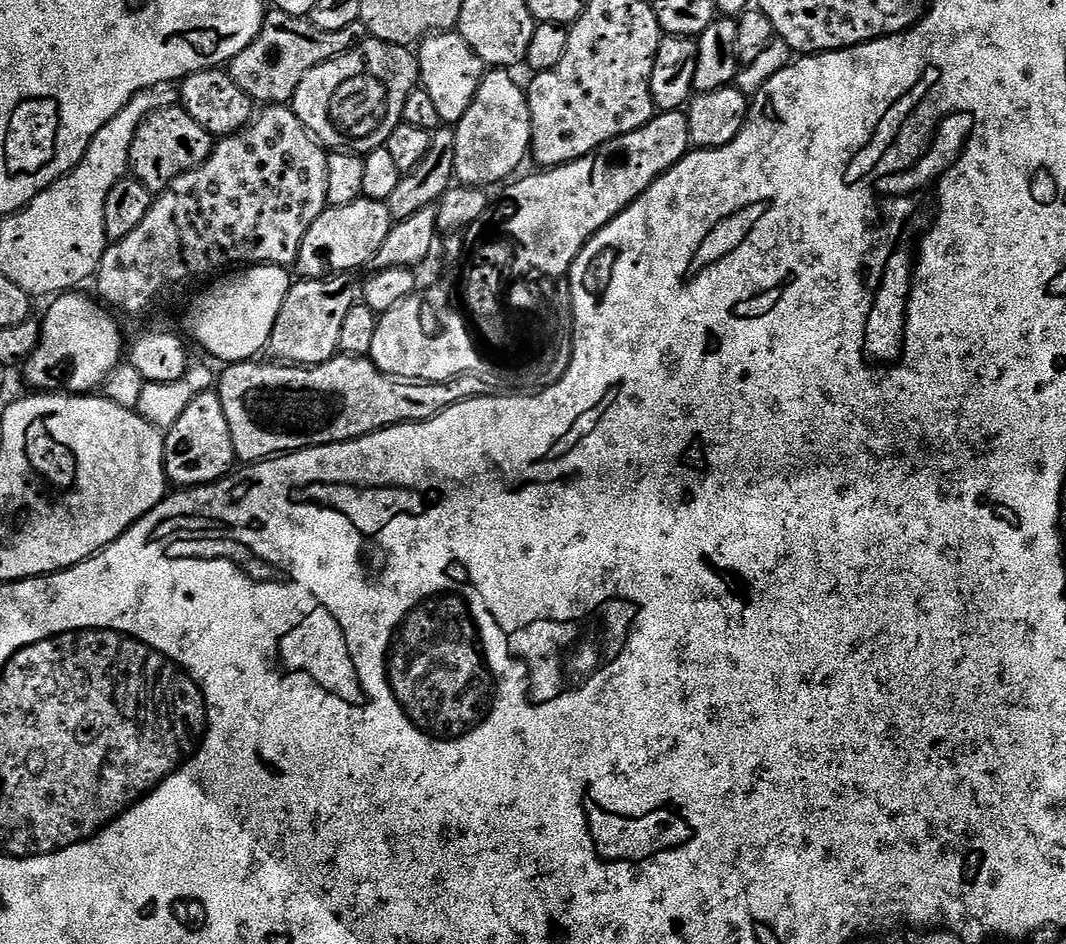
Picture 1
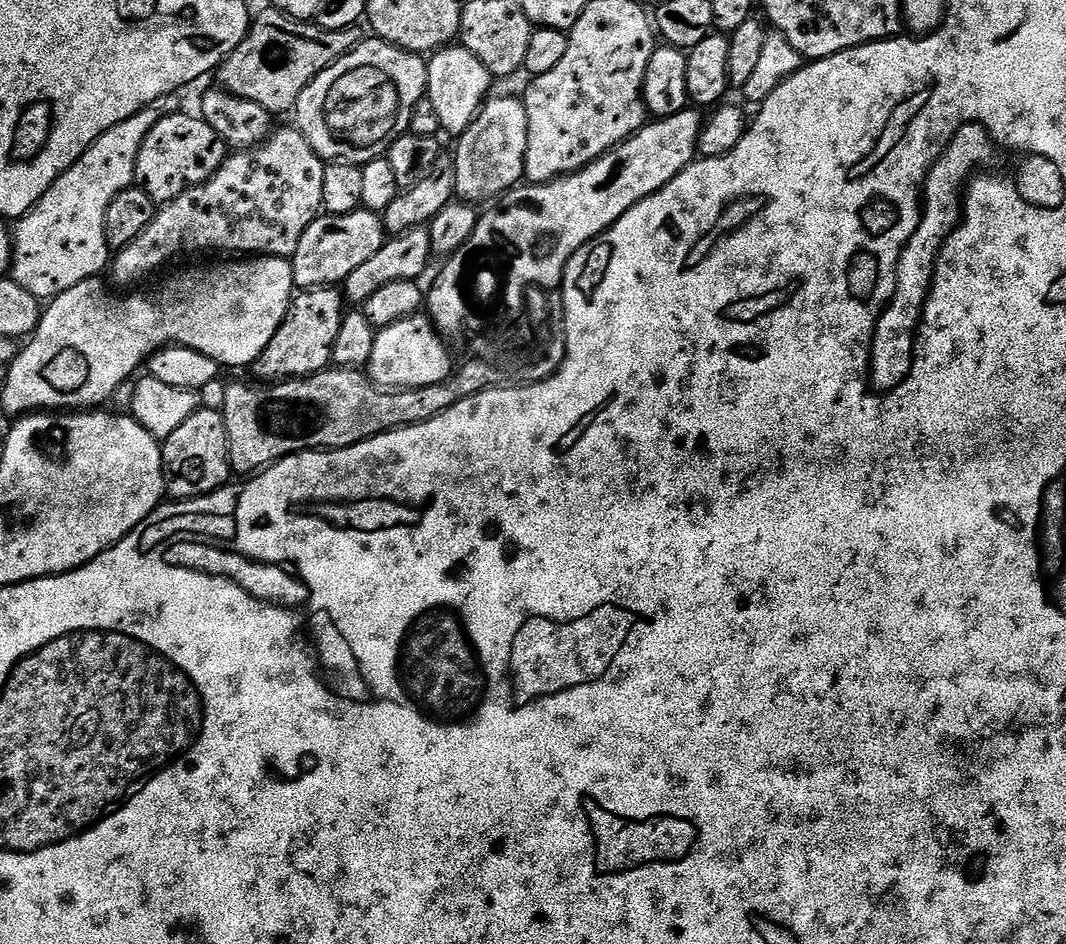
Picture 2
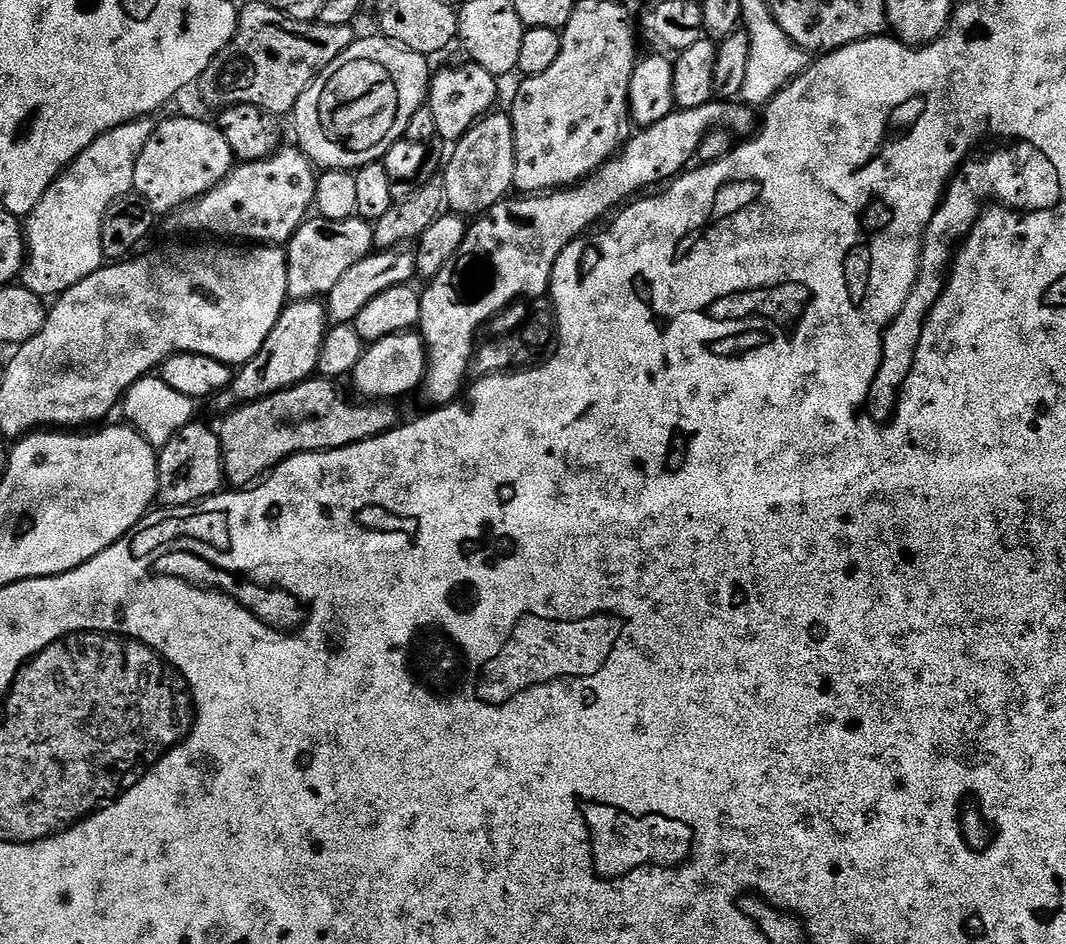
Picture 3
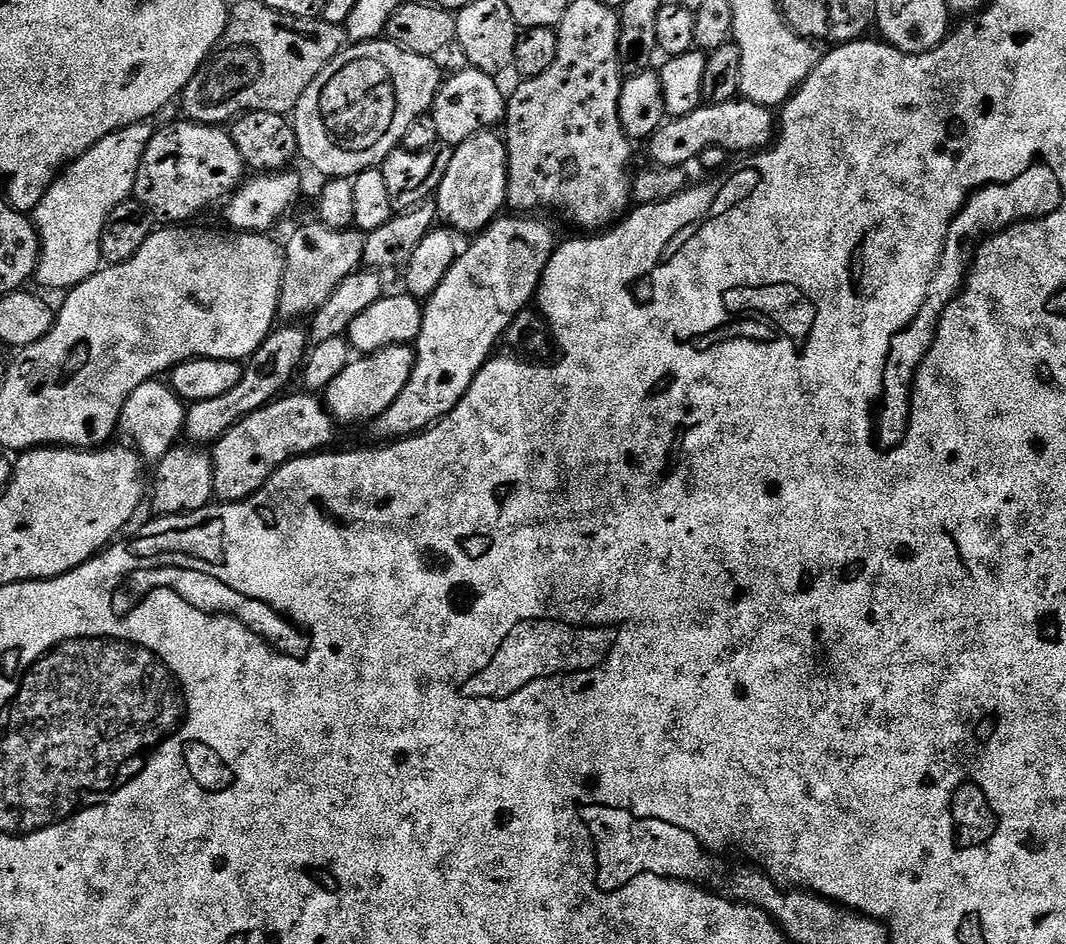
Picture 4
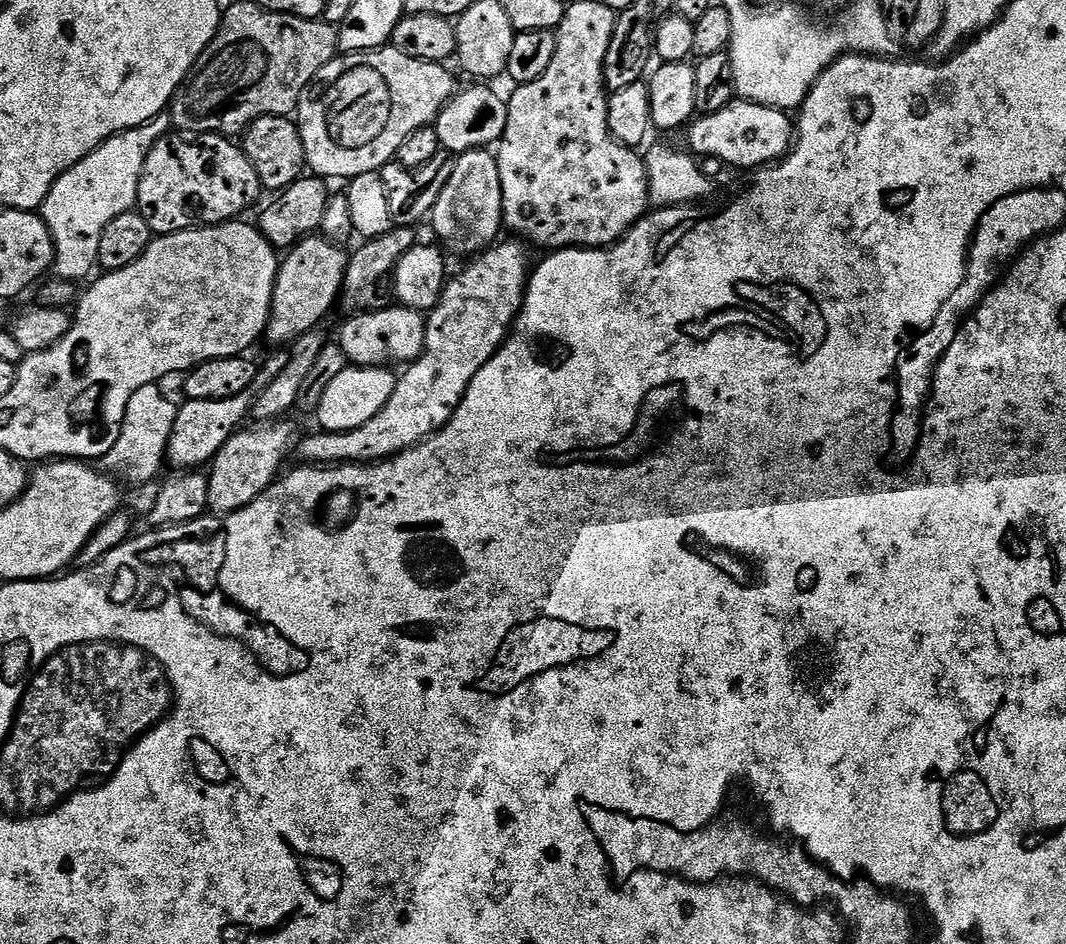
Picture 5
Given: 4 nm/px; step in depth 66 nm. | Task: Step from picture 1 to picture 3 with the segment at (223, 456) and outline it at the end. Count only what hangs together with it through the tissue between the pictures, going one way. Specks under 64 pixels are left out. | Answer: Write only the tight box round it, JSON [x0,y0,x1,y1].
[156,422,225,508]

